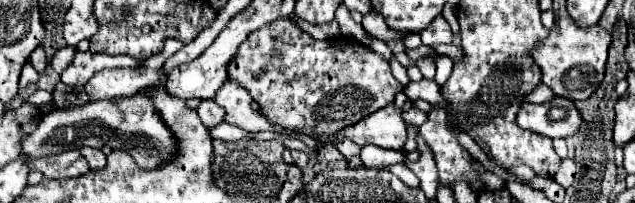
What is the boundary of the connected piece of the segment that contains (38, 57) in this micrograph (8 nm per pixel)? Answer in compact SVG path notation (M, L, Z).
M38 46L32 54L30 54L30 58L28 58L28 62L34 66L34 70L38 72L38 74L44 74L46 72L46 66L48 66L48 60L46 60L46 54L44 54L44 50Z

